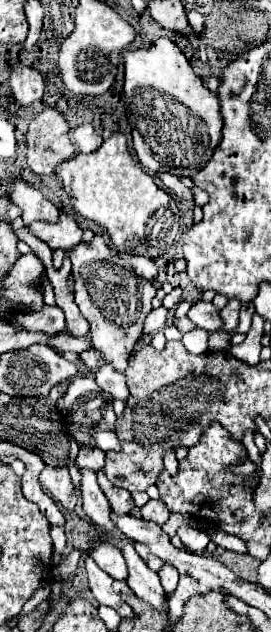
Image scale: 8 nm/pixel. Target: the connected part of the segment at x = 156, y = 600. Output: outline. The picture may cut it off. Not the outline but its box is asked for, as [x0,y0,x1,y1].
[121,544,167,610]

